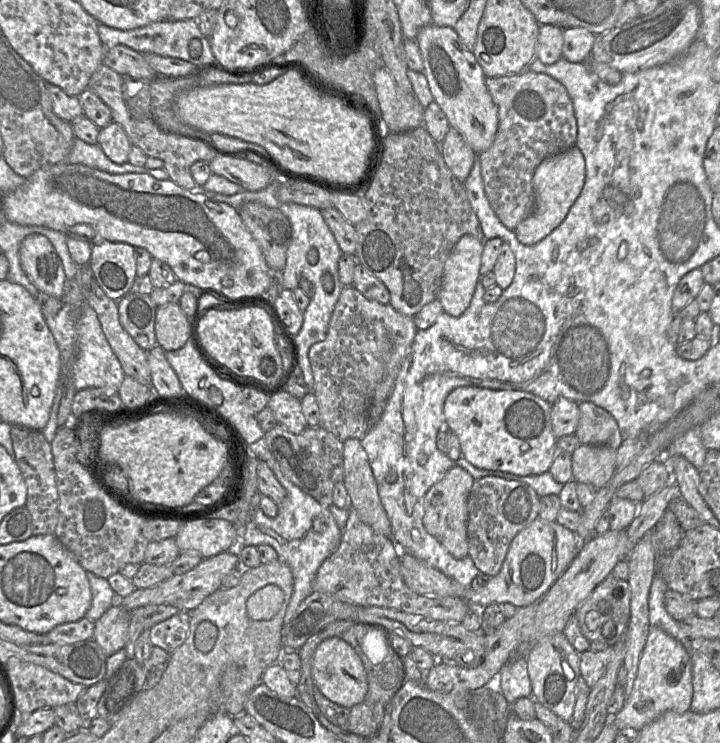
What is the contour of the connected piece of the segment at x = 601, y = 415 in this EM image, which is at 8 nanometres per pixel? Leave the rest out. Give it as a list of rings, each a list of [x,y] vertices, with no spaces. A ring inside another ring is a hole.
[[[578,402],[579,423],[574,435],[581,444],[619,448],[623,439],[615,418],[593,402]]]

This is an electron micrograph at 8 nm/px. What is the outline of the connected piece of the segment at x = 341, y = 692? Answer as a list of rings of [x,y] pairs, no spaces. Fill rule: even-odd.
[[[340,637],[322,641],[312,659],[311,676],[314,686],[330,701],[351,708],[363,702],[368,691],[367,674],[356,651]]]

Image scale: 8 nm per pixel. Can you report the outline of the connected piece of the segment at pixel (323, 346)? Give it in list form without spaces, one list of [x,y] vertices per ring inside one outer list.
[[[344,286],[333,310],[326,338],[309,349],[314,378],[312,392],[319,407],[319,426],[342,442],[350,438],[361,440],[370,428],[372,405],[385,405],[417,330],[412,317],[399,313],[390,304],[367,299],[353,286]]]

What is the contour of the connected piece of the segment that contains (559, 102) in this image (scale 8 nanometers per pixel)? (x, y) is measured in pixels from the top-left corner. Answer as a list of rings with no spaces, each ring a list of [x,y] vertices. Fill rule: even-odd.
[[[525,70],[521,74],[488,77],[485,84],[497,106],[499,123],[491,147],[479,153],[481,175],[490,207],[502,224],[514,231],[535,209],[535,191],[532,185],[535,169],[546,157],[575,145],[577,123],[566,88],[549,75]]]

